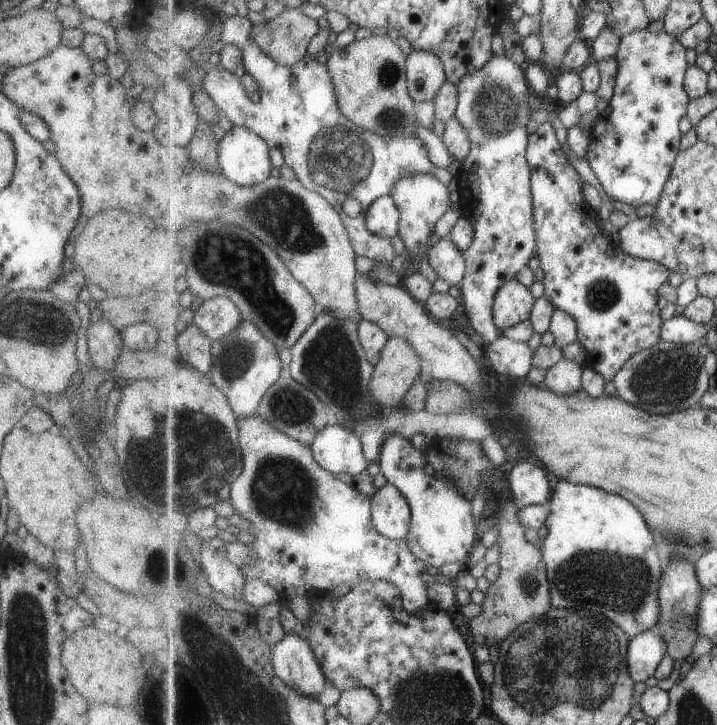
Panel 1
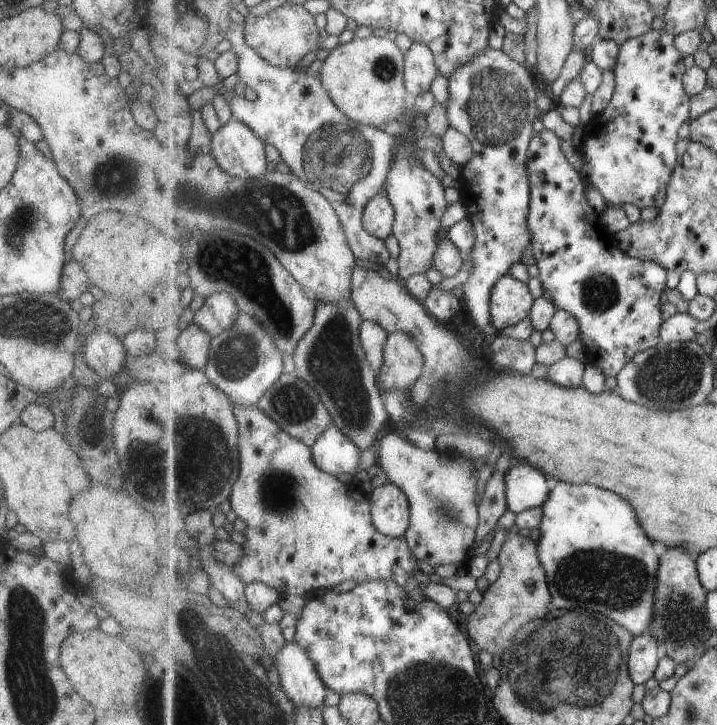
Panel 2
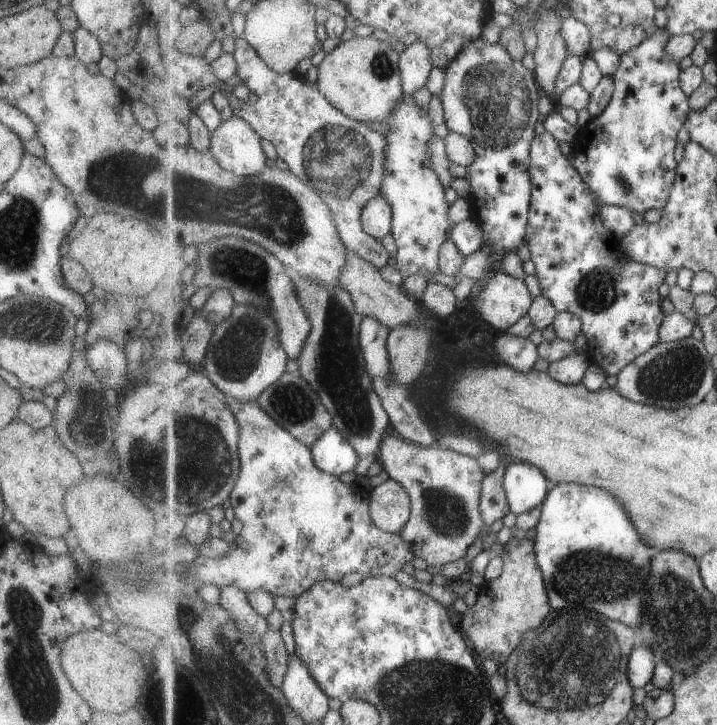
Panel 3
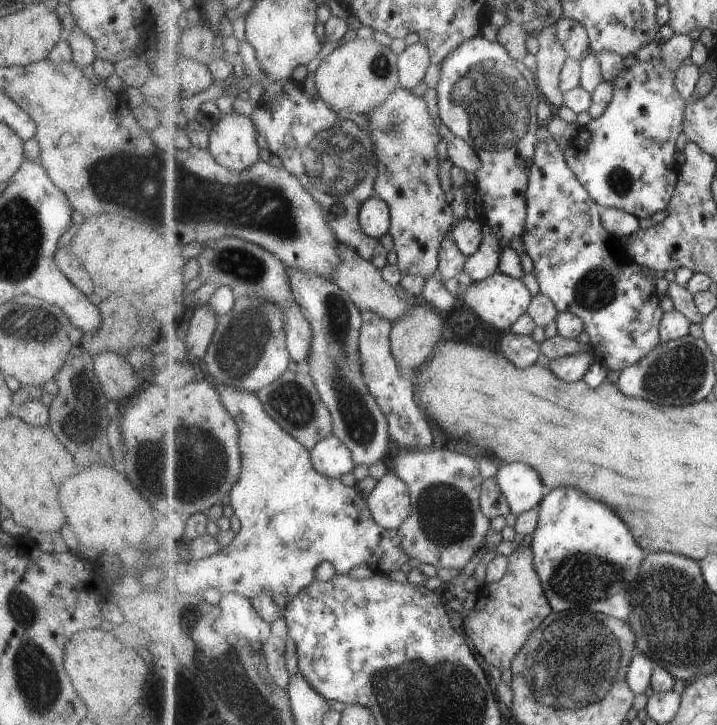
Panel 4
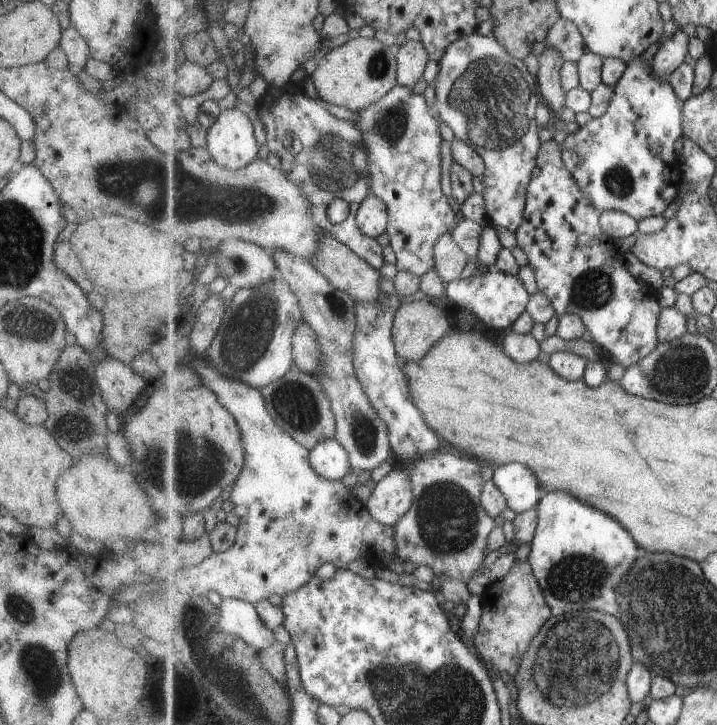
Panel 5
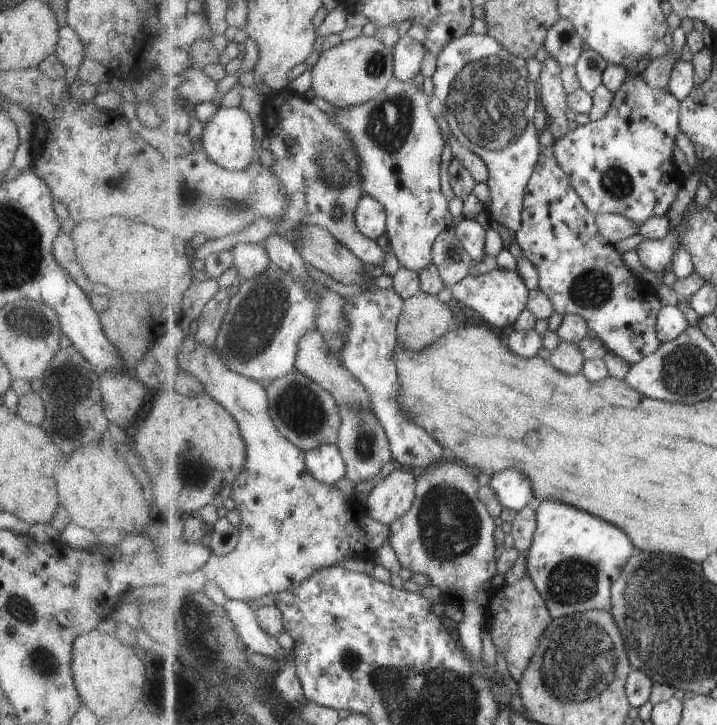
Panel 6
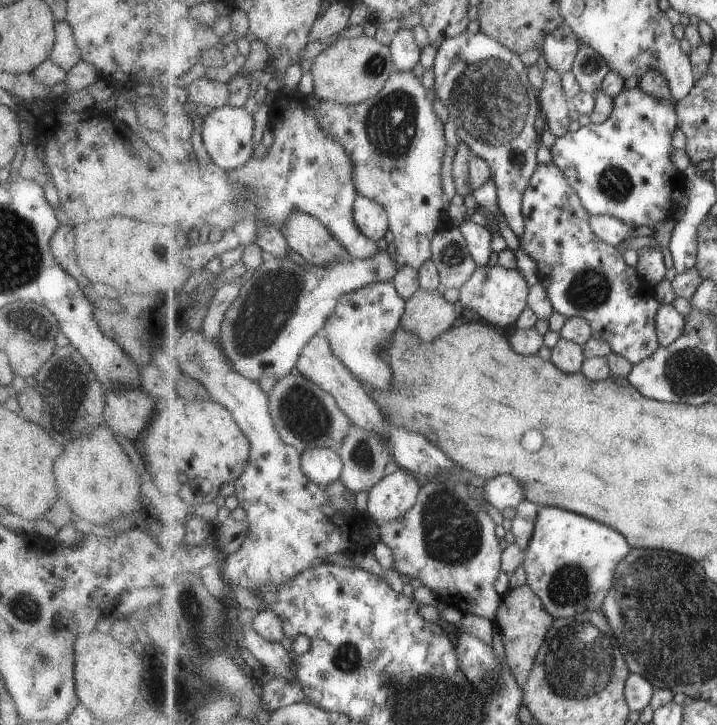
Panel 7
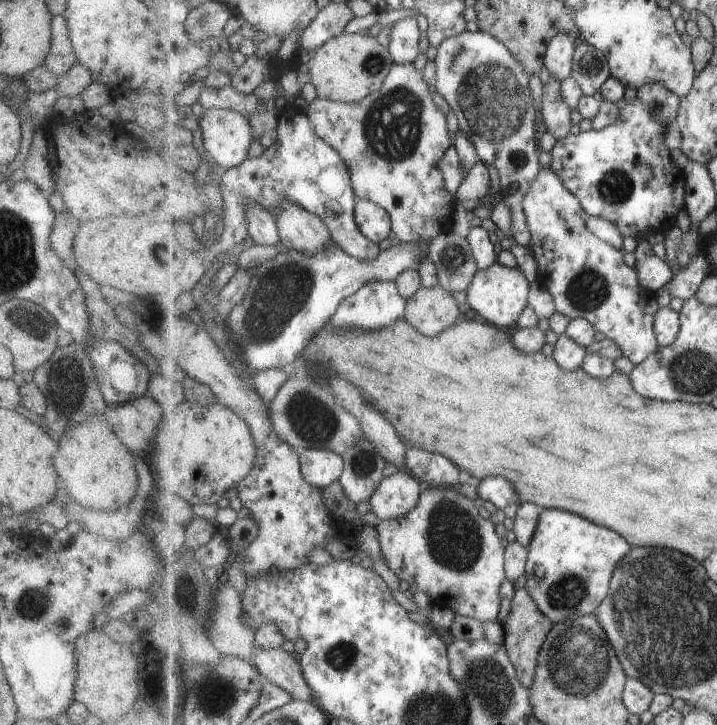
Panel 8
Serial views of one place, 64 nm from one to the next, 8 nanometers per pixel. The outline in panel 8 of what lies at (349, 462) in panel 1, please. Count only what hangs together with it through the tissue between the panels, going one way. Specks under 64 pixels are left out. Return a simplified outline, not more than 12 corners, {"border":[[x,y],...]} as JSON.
{"border":[[329,449],[300,453],[302,473],[327,488],[344,474],[344,458]]}

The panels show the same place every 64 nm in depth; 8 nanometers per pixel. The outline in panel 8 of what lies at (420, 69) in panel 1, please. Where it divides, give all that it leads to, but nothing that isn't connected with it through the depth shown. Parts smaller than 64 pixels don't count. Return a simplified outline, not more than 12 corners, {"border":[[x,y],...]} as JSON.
{"border":[[415,16],[393,24],[389,47],[404,65],[421,54]]}

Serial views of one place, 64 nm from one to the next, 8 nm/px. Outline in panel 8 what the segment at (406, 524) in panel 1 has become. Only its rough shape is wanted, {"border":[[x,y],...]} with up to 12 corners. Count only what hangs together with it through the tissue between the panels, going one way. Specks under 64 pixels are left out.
{"border":[[409,470],[381,481],[370,498],[381,521],[407,515],[424,487]]}

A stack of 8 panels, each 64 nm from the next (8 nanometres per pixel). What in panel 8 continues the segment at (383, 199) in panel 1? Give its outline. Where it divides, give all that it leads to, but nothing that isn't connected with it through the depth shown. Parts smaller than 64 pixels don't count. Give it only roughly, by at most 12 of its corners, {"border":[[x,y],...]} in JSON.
{"border":[[358,199],[361,232],[379,244],[391,236],[392,218],[374,201]]}

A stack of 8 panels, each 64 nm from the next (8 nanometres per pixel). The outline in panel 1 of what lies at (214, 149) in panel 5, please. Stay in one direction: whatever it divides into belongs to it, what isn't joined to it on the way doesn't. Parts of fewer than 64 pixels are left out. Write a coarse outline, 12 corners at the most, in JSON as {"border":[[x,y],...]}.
{"border":[[243,126],[219,144],[237,186],[270,176],[269,144]]}

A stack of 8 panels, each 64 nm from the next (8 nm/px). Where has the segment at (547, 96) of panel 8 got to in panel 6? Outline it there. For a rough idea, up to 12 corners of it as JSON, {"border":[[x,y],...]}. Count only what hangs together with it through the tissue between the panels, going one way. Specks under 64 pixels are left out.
{"border":[[542,63],[542,104],[554,142],[571,131],[563,67]]}

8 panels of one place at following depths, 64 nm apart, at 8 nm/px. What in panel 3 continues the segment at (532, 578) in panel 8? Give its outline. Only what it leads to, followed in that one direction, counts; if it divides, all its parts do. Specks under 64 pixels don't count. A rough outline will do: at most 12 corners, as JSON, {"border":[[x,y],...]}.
{"border":[[553,485],[534,542],[554,610],[638,628],[657,550],[615,496]]}

